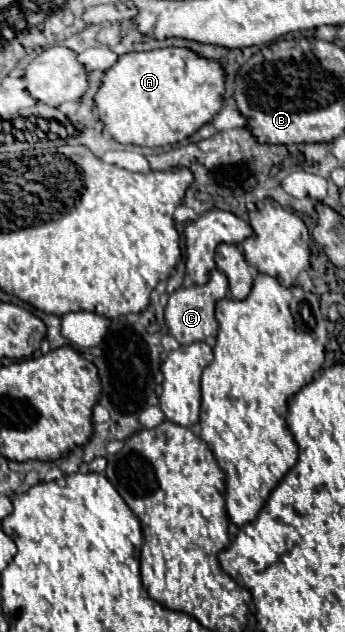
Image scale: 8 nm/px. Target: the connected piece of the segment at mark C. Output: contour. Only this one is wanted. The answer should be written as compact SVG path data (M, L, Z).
M220 270L210 272L210 280L202 286L194 284L190 288L178 288L170 294L166 304L166 326L170 334L178 340L178 344L192 344L198 340L206 340L208 336L216 336L216 318L214 318L214 306L216 300L224 298L228 294L228 280Z

